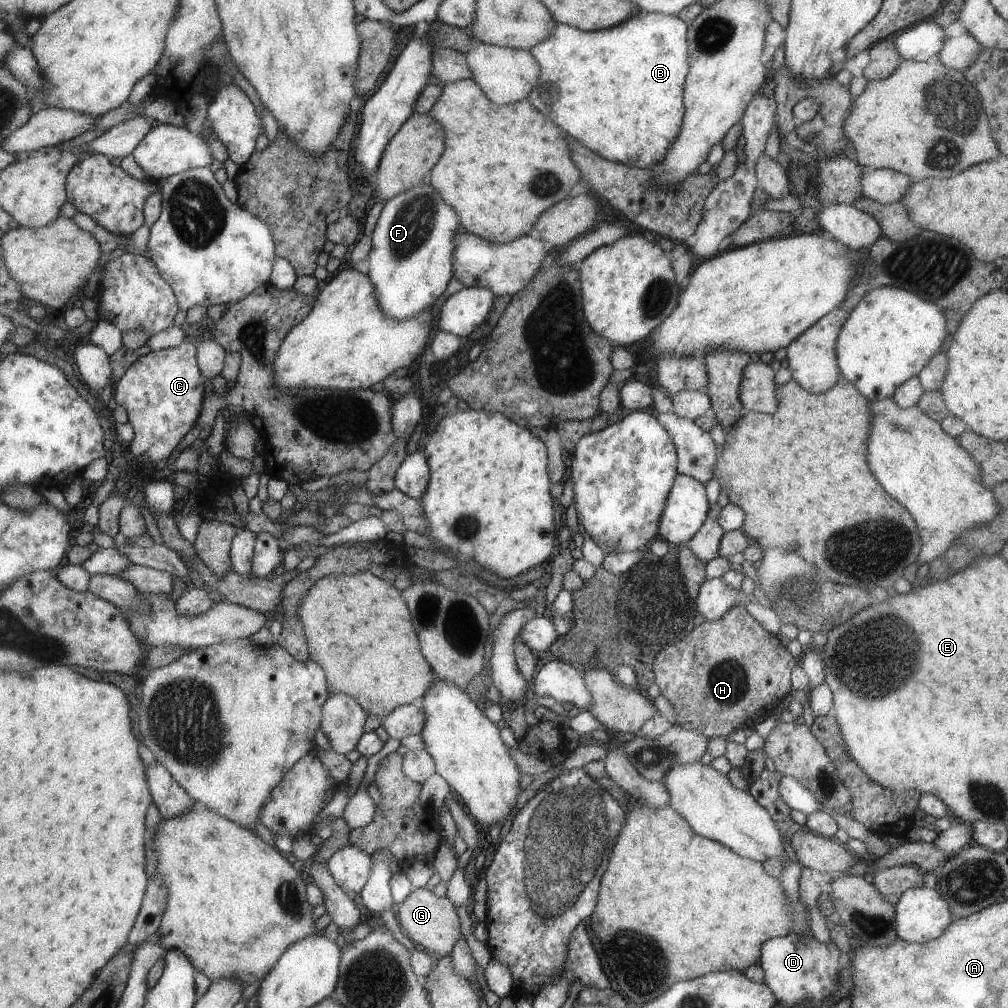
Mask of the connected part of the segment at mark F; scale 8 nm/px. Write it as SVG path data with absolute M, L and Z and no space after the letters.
M420 183L419 185L410 187L408 190L405 190L404 192L393 196L392 199L386 201L381 215L375 225L375 229L373 230L373 241L371 251L369 252L370 262L368 262L368 276L370 276L372 283L374 284L379 305L387 315L400 320L417 315L424 309L432 309L434 302L436 302L436 298L446 290L446 286L448 286L448 282L452 280L452 276L456 276L456 274L452 274L452 272L455 272L455 268L452 268L452 252L455 252L454 238L461 231L460 228L461 224L458 212L442 200L441 194L431 184Z

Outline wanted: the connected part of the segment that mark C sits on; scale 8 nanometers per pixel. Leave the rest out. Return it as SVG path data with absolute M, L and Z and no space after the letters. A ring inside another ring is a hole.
M185 340L181 345L142 355L114 390L118 404L128 410L135 432L131 450L142 464L160 464L180 440L192 430L202 408L204 375L196 362L196 346Z

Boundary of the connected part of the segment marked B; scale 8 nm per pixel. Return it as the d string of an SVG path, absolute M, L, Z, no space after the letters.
M639 12L638 15L634 15L618 27L599 31L586 31L572 25L558 24L548 39L529 50L541 65L541 74L536 86L530 91L528 99L540 112L545 113L547 118L556 123L564 134L576 139L580 144L598 153L601 157L639 169L656 167L670 152L671 145L677 140L684 124L685 83L688 80L690 67L688 30L686 23L676 15L668 16L662 13L646 12Z

